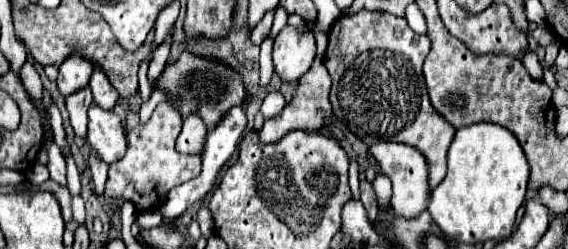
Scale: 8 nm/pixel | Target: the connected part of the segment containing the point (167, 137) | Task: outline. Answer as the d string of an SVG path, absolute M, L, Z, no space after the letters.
M161 103L153 111L147 123L139 121L139 113L129 111L127 115L127 155L113 163L109 169L109 179L103 197L115 213L121 213L123 203L133 203L137 213L157 211L163 207L167 193L195 177L202 167L201 155L181 155L175 149L175 141L181 133L183 117L179 109L171 103Z

